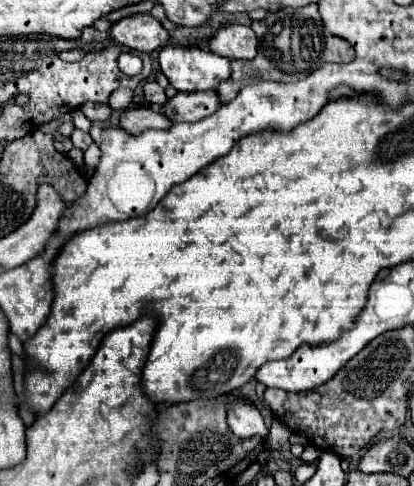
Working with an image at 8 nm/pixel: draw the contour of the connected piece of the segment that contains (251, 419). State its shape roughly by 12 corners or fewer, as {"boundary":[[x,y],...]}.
{"boundary":[[230,404],[228,426],[238,438],[266,438],[254,406]]}

